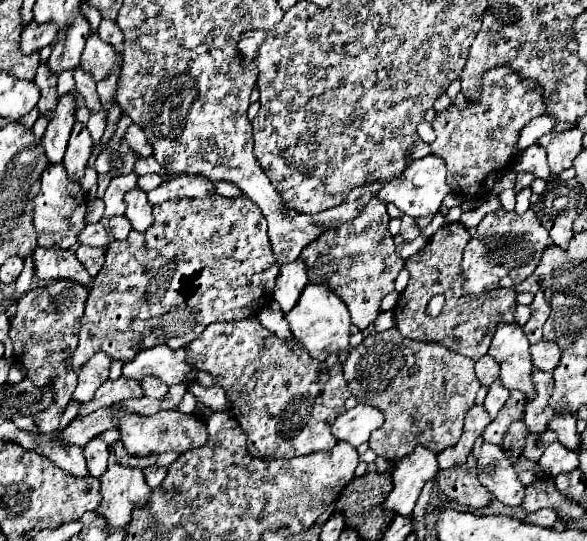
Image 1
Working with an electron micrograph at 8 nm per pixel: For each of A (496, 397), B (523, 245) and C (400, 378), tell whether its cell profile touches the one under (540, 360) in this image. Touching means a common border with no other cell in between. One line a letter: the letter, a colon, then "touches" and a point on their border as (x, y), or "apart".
A: apart
B: apart
C: apart

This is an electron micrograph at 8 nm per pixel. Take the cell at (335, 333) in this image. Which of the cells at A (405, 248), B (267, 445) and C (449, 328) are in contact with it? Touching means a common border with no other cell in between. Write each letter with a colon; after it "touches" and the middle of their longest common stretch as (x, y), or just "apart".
A: apart
B: touches (310, 354)
C: apart

